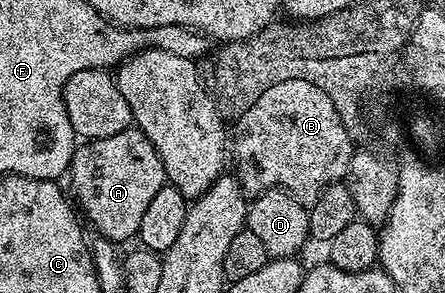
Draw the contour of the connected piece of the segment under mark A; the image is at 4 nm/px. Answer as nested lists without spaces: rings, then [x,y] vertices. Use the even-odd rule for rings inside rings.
[[[132,125],[121,133],[113,133],[113,137],[80,142],[71,158],[70,179],[69,191],[82,218],[88,224],[91,222],[102,238],[122,245],[126,239],[134,240],[138,236],[141,217],[153,201],[157,189],[167,183],[167,174],[149,137]]]

